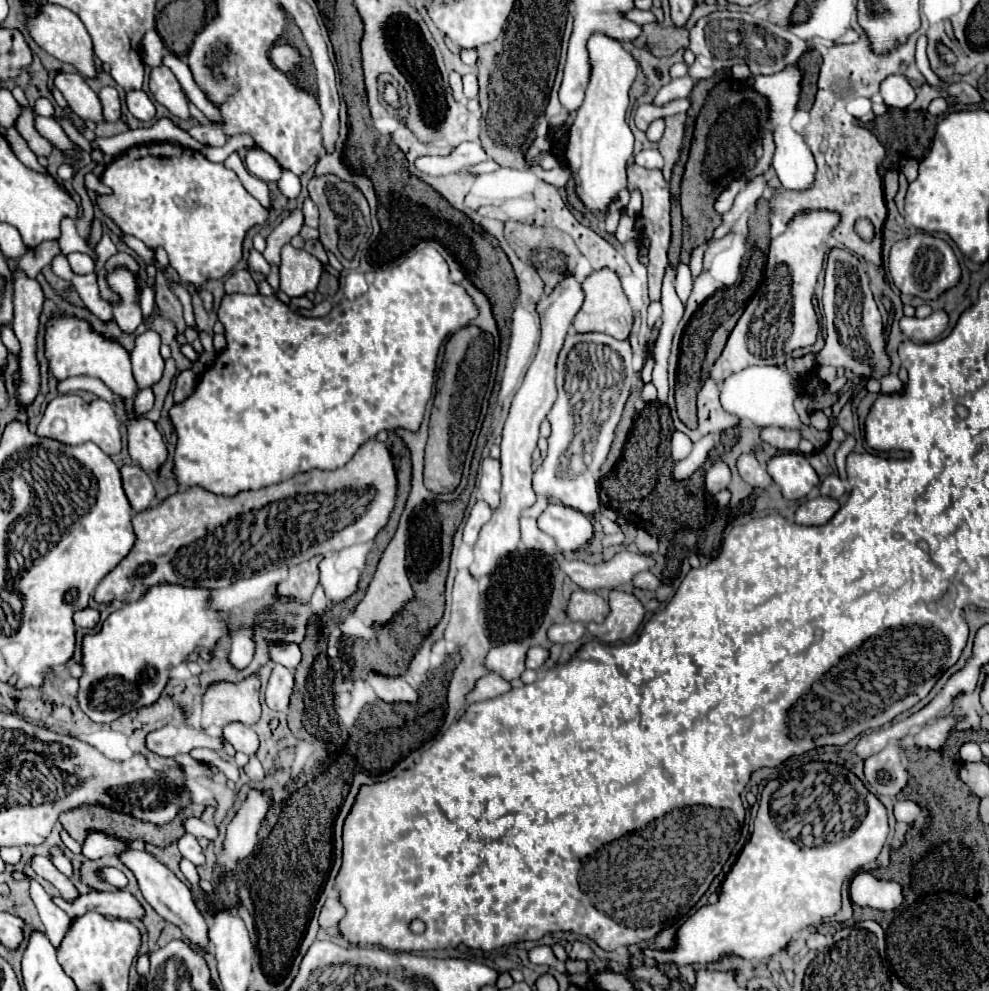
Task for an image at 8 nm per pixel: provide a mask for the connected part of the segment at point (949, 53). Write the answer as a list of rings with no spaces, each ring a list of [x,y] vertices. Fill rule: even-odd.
[[[937,42],[937,54],[939,54],[939,60],[943,62],[943,64],[955,64],[957,62],[957,56],[955,56],[955,52],[951,50],[951,48],[947,48],[945,44],[941,44],[941,42]]]

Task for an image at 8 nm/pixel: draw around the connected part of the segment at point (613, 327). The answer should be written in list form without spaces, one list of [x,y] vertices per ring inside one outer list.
[[[601,268],[601,270],[595,270],[593,274],[589,274],[589,276],[587,276],[587,278],[583,280],[583,284],[581,284],[581,286],[583,286],[583,292],[585,292],[585,302],[583,302],[581,310],[577,312],[577,316],[573,318],[573,326],[575,326],[575,330],[577,330],[577,332],[603,332],[603,334],[609,334],[609,336],[613,336],[613,338],[617,338],[617,340],[627,340],[627,336],[629,336],[629,332],[631,332],[632,330],[636,313],[640,312],[640,315],[643,316],[644,314],[643,312],[647,311],[648,315],[648,306],[650,302],[647,304],[647,307],[644,307],[645,300],[642,297],[642,292],[639,292],[639,294],[641,294],[641,298],[634,298],[634,299],[627,298],[627,294],[625,294],[625,292],[623,292],[623,288],[621,288],[621,282],[619,282],[619,276],[617,276],[617,274],[613,272],[613,270],[609,270],[609,268]]]

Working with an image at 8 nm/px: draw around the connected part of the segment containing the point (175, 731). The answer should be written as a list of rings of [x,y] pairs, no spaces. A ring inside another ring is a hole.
[[[167,724],[165,728],[159,728],[147,734],[145,746],[157,756],[173,758],[177,754],[189,752],[191,748],[213,748],[221,752],[221,738],[209,738],[201,730],[187,724],[183,726]]]

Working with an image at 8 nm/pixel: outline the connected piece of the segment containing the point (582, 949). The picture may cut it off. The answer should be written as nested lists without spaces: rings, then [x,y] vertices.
[[[573,942],[573,950],[571,950],[571,959],[575,960],[591,960],[594,956],[593,950],[585,944],[585,942]]]

